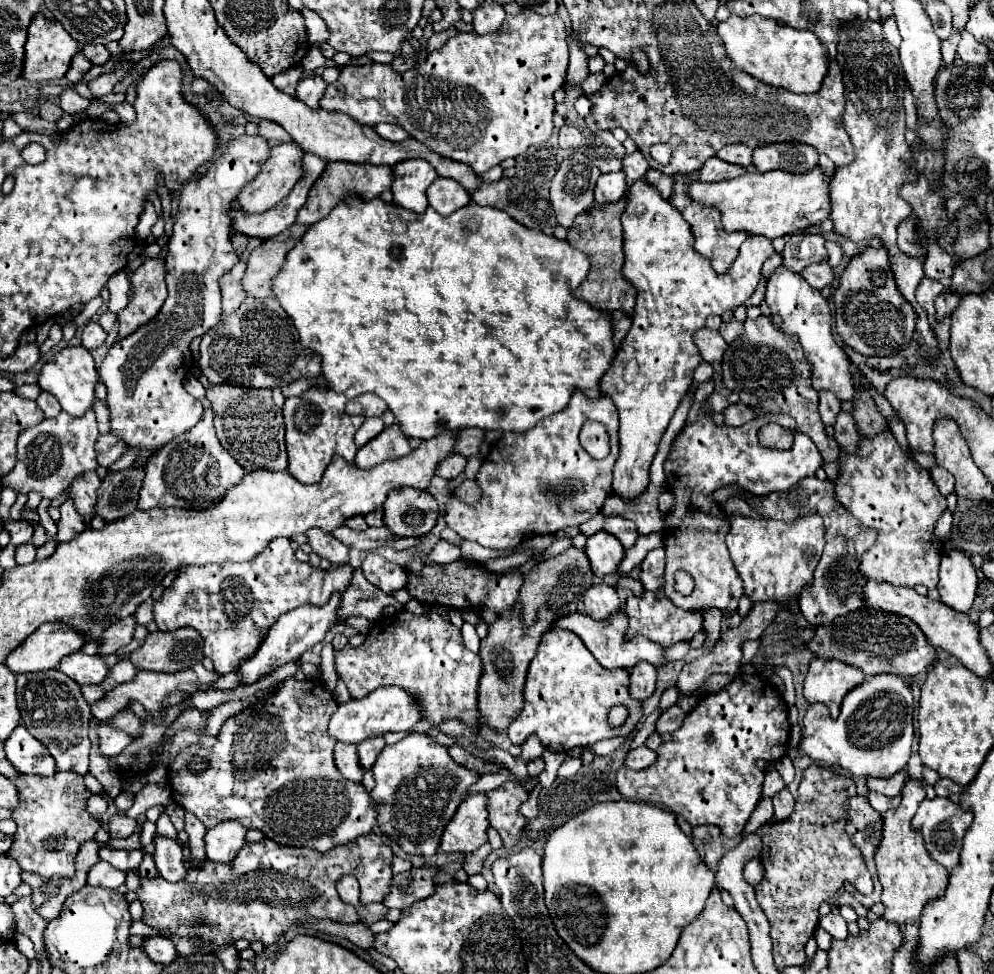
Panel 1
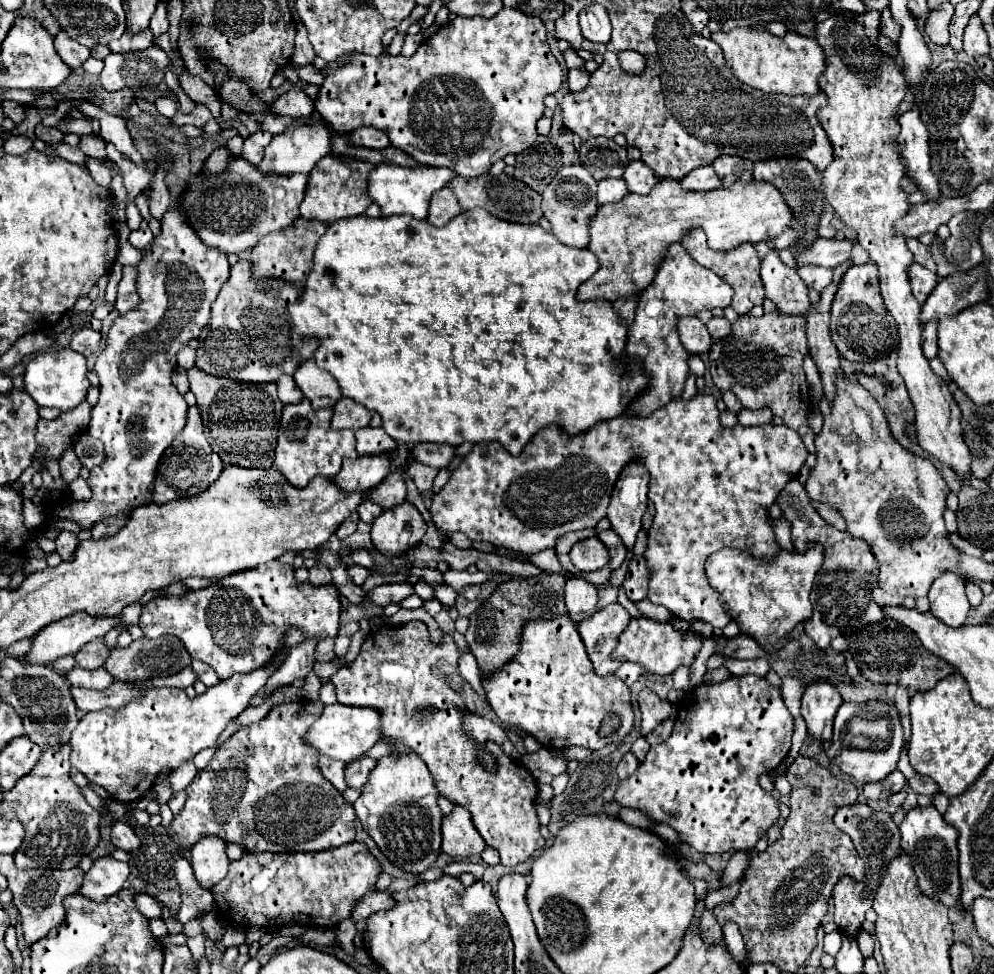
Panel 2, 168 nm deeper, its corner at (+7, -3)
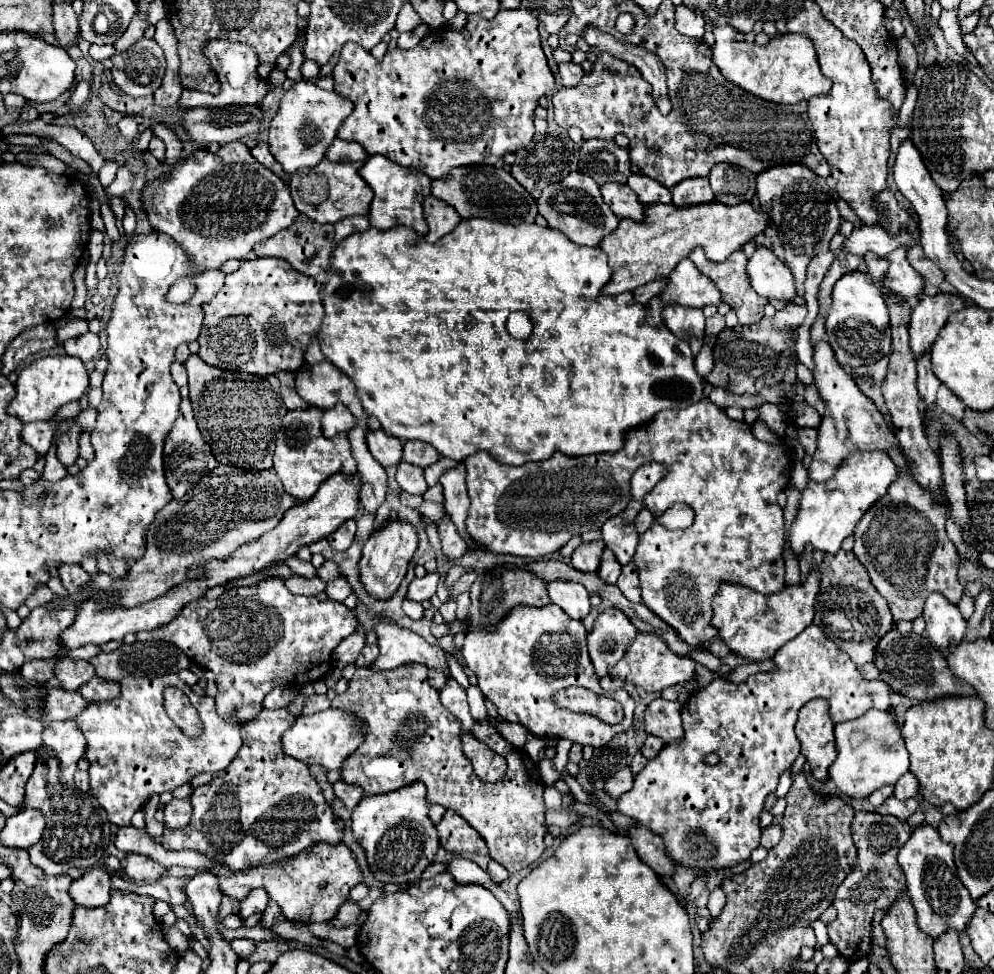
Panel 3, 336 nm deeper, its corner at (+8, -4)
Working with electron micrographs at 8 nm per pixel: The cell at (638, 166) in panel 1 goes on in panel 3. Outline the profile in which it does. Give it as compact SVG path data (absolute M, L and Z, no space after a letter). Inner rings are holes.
M631 174L627 184L631 190L635 190L639 200L645 204L649 202L667 202L669 204L671 202L671 192L645 174Z

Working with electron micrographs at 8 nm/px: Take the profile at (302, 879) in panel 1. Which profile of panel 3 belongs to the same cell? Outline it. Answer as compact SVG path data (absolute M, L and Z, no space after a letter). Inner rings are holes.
M339 842L337 846L331 844L315 844L313 848L293 856L285 858L281 862L271 864L259 864L249 868L247 872L239 870L233 872L227 866L219 868L219 886L225 896L231 896L235 900L245 900L251 890L265 888L269 898L279 906L281 914L291 922L331 922L339 906L349 900L349 890L363 880L361 868L357 864L357 858L353 852Z

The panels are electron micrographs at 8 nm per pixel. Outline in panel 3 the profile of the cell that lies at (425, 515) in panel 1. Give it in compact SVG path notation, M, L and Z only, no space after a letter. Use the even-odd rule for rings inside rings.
M389 520L385 526L371 532L359 562L359 574L365 590L373 598L379 598L379 600L391 598L391 594L397 590L403 576L407 574L407 564L411 562L417 550L417 544L419 544L419 538L417 538L415 526L407 520Z

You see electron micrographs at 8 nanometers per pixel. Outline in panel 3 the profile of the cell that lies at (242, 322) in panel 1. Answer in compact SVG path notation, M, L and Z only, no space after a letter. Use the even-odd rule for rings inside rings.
M279 258L243 260L239 270L227 274L221 292L203 306L205 322L199 336L199 358L221 370L239 370L255 376L269 376L283 370L297 372L305 362L303 356L315 336L315 330L321 330L321 322L325 318L319 288L321 284L315 278L293 270Z

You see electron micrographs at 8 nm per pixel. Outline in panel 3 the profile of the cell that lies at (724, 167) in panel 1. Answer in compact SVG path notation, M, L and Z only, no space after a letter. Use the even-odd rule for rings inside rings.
M689 178L685 182L679 182L673 190L673 202L677 206L689 206L689 204L703 204L715 200L715 194L709 186L709 178Z

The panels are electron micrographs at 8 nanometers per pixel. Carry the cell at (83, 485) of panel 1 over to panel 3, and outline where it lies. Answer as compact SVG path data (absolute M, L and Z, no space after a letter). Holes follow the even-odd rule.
M73 422L69 426L69 430L57 440L57 458L59 458L59 462L65 468L71 466L71 464L75 464L77 458L79 458L79 444L77 444L79 442L79 434L81 434L81 430Z

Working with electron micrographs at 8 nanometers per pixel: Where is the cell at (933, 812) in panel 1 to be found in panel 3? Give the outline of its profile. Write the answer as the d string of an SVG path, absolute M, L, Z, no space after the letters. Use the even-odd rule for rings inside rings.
M931 824L917 826L905 846L899 850L899 862L907 878L907 890L917 910L921 930L933 938L949 930L965 930L977 906L957 876L953 846L941 840L937 828L933 828Z

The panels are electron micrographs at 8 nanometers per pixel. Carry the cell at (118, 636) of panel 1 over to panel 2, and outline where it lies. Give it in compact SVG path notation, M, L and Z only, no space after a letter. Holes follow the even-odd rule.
M94 639L86 643L76 655L76 665L82 669L98 669L106 663L108 659L108 649L104 647L104 639Z

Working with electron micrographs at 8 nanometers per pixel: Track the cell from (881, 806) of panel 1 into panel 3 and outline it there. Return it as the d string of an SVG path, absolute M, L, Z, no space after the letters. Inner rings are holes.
M891 796L877 808L877 812L879 814L891 814L891 816L897 816L897 818L905 820L905 818L909 818L915 812L915 808L917 808L917 800L915 798L909 798L907 804L905 804L905 800L897 800L895 796Z

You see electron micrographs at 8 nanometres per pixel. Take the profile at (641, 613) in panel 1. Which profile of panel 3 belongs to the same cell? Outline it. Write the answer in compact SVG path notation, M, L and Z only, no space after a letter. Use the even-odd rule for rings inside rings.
M639 632L625 652L625 656L609 668L609 676L621 676L627 682L633 682L635 686L641 686L647 692L661 692L669 686L675 686L683 680L689 680L695 674L697 662L693 658L683 658L669 650L667 642L663 642L657 634L643 634Z

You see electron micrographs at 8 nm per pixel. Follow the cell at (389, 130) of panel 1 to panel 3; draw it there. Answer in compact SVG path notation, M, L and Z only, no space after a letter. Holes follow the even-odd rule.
M341 138L333 140L325 156L333 162L363 162L369 158L367 150L359 142L345 142Z

